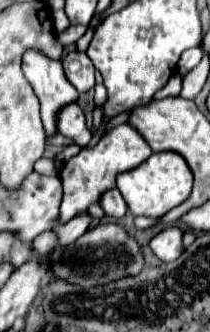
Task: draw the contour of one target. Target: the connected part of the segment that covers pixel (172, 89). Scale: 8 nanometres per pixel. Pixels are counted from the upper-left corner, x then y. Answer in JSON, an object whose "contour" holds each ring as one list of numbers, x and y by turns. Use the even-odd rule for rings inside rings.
{"contour":[[174,73,170,79,168,79,168,85,164,85,164,89,160,89,160,93,156,93,154,99,164,99,164,97,172,97,172,95,178,95,178,83,182,79,178,77,178,73]]}

